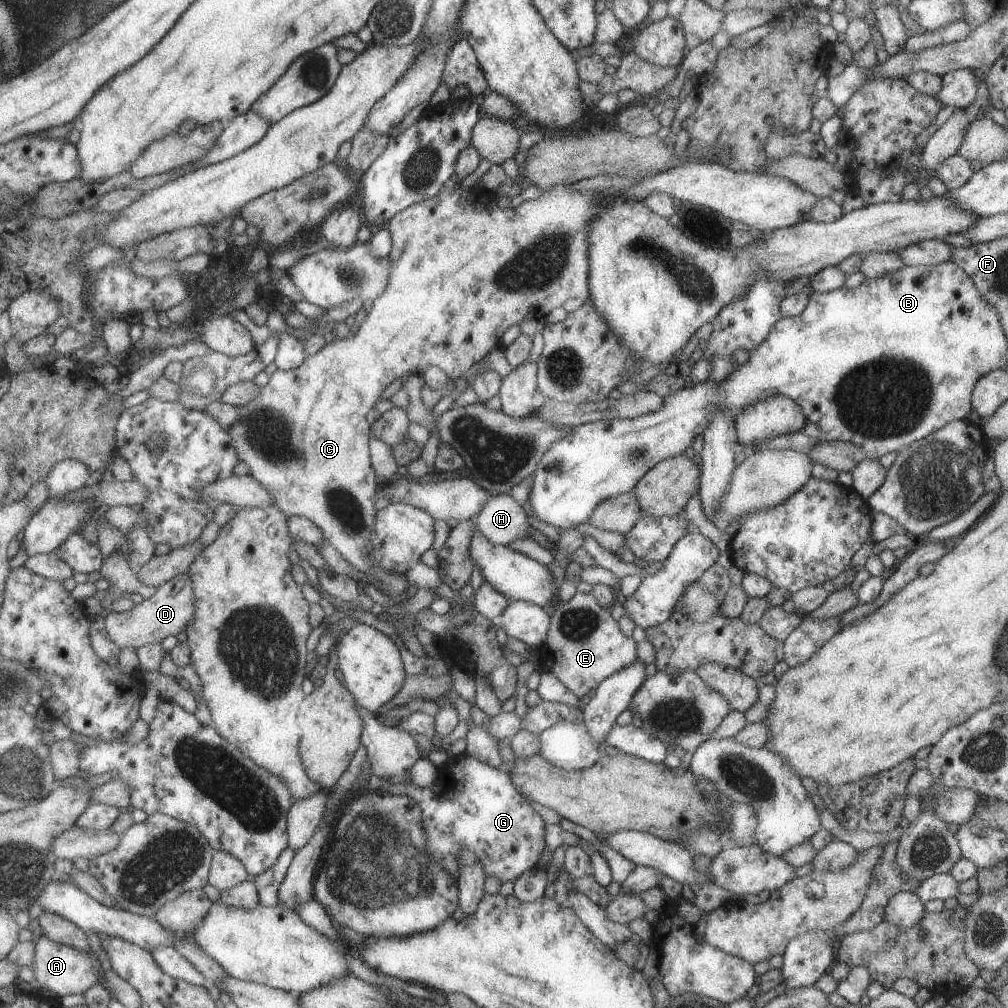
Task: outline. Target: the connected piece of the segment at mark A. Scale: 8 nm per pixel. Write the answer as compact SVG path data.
M41 935L34 941L33 964L30 970L39 986L54 992L55 999L58 999L65 995L83 994L90 986L97 983L100 966L97 962L87 952L79 952L70 946L60 945Z

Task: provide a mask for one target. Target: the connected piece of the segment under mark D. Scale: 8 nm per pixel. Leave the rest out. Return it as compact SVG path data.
M187 573L171 577L165 584L157 586L151 598L140 599L141 604L134 604L130 610L108 611L104 617L103 635L120 648L139 648L140 645L160 643L165 636L176 636L184 630L189 620L193 620L193 587Z

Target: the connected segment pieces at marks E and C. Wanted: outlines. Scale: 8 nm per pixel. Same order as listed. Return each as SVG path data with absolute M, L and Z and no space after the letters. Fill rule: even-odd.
M576 592L567 602L557 602L550 622L542 648L537 650L538 662L541 669L551 672L567 690L580 698L589 690L597 688L599 683L617 670L633 664L637 659L635 654L636 642L627 638L617 626L616 614L610 609L599 606L597 597L589 592L587 594Z
M450 182L442 192L398 212L384 226L391 235L391 250L389 250L388 254L389 262L391 262L389 282L387 282L387 288L367 306L365 320L359 326L352 328L351 333L347 335L345 340L337 338L333 342L325 344L319 352L307 355L297 368L287 371L276 369L269 376L267 384L259 387L259 394L253 400L247 402L245 406L238 407L219 401L209 402L202 410L205 414L213 416L213 420L217 420L217 424L221 424L221 428L225 428L225 432L229 432L229 438L233 440L233 448L235 448L237 458L241 462L245 462L245 466L249 468L248 474L253 476L253 479L257 480L265 488L267 494L271 496L271 505L277 510L281 510L286 518L289 518L289 516L303 516L303 518L309 519L315 526L318 526L319 530L322 530L323 538L339 552L343 560L351 564L356 571L371 576L373 582L377 584L377 588L389 596L397 606L404 601L403 594L407 590L405 575L395 574L395 572L391 571L387 572L369 558L369 552L371 552L369 532L373 530L376 513L375 500L379 496L377 493L377 474L375 474L370 463L369 425L365 415L373 408L385 387L389 386L394 380L400 379L403 374L422 375L427 370L427 367L437 367L445 372L449 379L454 381L461 374L465 374L469 370L469 366L479 362L493 346L500 344L501 334L509 326L519 324L525 316L529 316L529 314L545 316L553 308L559 308L560 306L569 313L577 310L589 300L587 232L589 232L589 220L593 220L593 216L599 210L599 202L605 196L603 193L597 192L577 192L577 190L571 188L571 185L555 185L551 188L542 189L542 192L543 194L536 200L528 200L517 207L508 207L501 210L497 205L491 208L489 204L479 202L477 196L471 197L468 193L463 193L458 182Z

